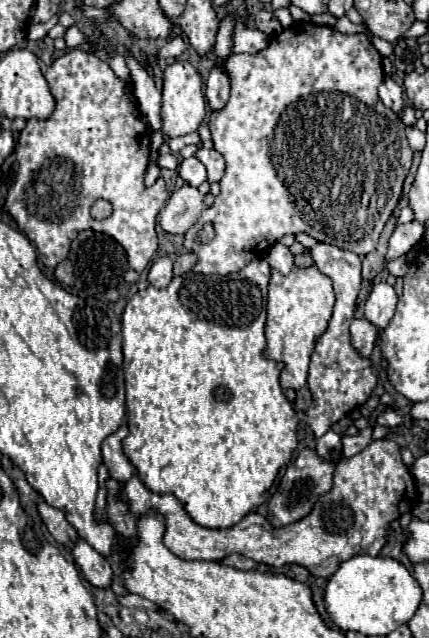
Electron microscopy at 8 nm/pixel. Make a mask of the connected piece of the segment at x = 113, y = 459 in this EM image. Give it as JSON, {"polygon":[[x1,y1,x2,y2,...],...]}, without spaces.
{"polygon":[[123,424,117,432,113,432,111,436,107,436,105,440,103,440,103,446,101,446,101,450,103,450,103,464,107,466,107,470,109,470,109,476,113,478,113,480,121,480,121,500,125,500,125,504,129,504,127,502,127,498,125,498,125,494,123,494,123,486,133,478,133,474,135,474,135,468,133,468,133,464,129,462,129,458,123,454,123,450,121,450,121,442,123,442,123,438,129,434,129,430,127,430,127,426]]}

